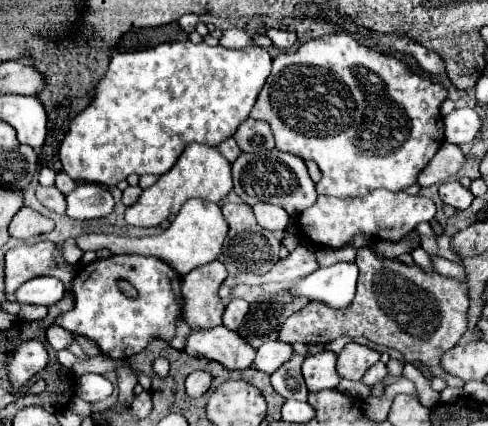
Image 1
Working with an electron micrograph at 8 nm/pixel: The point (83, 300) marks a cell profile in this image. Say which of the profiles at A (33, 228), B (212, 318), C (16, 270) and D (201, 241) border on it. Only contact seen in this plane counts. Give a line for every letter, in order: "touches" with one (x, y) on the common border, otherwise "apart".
A: apart
B: touches (180, 296)
C: touches (73, 278)
D: touches (153, 256)

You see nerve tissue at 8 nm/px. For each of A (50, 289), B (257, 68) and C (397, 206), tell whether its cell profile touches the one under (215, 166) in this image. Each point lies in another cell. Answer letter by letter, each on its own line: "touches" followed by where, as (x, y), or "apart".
A: apart
B: touches (183, 149)
C: apart

